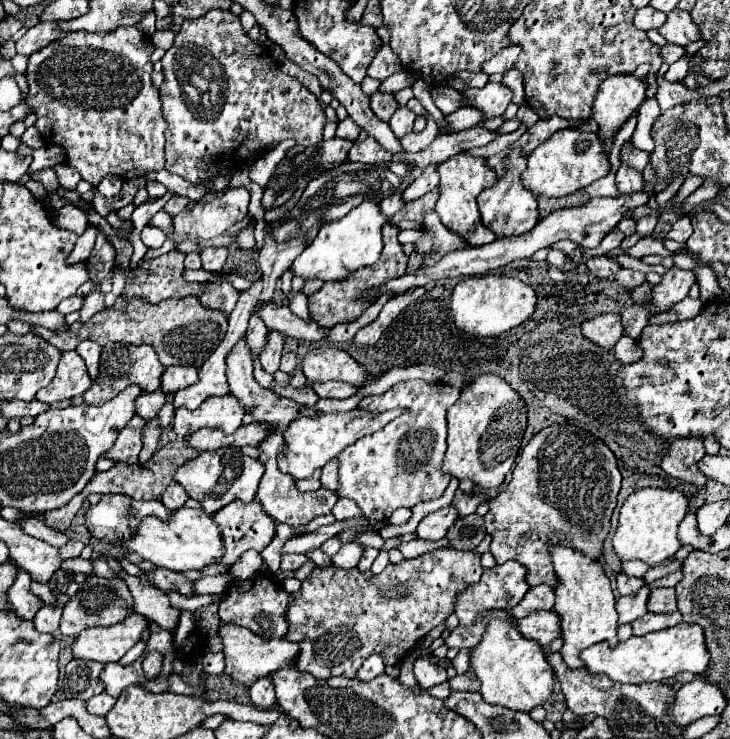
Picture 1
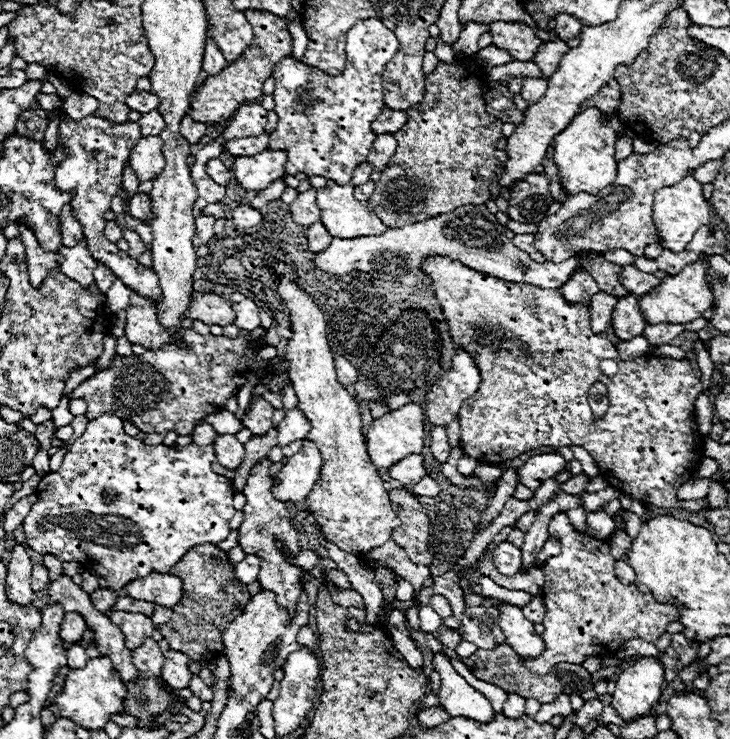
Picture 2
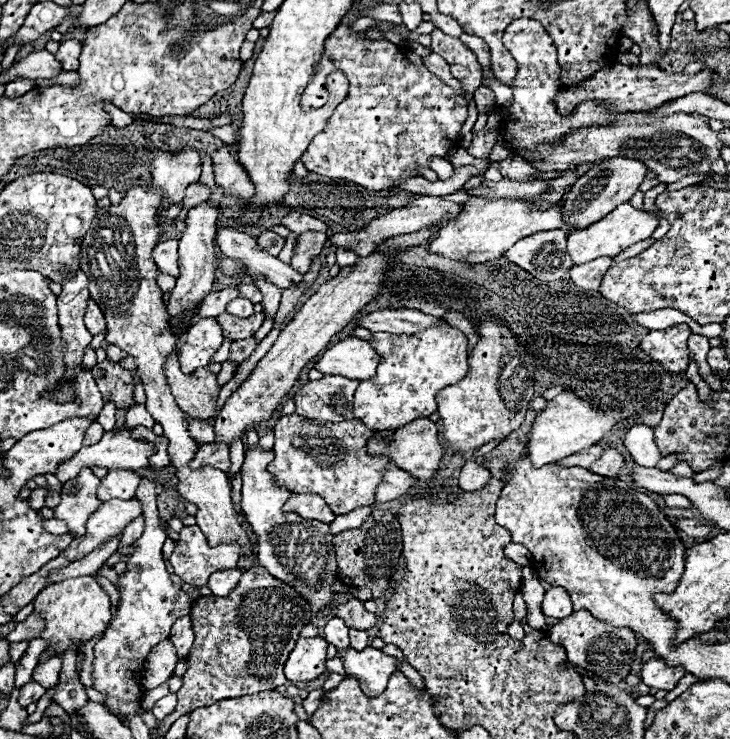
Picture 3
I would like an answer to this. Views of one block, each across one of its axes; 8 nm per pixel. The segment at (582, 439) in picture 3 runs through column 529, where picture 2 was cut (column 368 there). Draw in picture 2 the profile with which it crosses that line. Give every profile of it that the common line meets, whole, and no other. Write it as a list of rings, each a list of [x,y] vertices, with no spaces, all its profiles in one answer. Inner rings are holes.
[[[408,404],[400,410],[392,410],[392,412],[384,414],[382,418],[374,420],[372,428],[366,434],[366,450],[368,450],[372,464],[378,470],[386,470],[386,468],[398,464],[408,454],[422,454],[422,450],[424,450],[424,422],[426,422],[426,414],[424,414],[422,406],[418,406],[418,404]]]

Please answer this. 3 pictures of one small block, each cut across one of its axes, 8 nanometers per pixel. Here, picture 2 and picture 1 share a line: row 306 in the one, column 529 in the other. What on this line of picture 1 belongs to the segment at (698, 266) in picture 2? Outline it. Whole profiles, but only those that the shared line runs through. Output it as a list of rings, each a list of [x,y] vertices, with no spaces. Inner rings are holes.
[[[492,620],[486,624],[480,642],[470,650],[470,668],[480,684],[478,692],[490,704],[528,712],[534,706],[542,706],[552,696],[554,672],[546,660],[544,648],[524,638],[508,620]]]

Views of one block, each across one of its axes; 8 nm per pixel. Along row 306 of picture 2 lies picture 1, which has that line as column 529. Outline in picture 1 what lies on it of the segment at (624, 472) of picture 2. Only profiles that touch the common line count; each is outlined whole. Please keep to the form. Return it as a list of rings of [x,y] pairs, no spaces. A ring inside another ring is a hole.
[[[554,424],[542,430],[524,446],[508,488],[502,494],[498,494],[492,502],[488,502],[490,512],[484,518],[486,532],[492,536],[490,552],[496,564],[516,560],[526,568],[526,582],[530,586],[550,584],[554,588],[554,584],[558,584],[558,578],[554,576],[548,552],[550,540],[558,540],[558,544],[570,544],[570,548],[578,548],[578,552],[586,552],[586,556],[598,560],[604,552],[602,544],[610,532],[610,516],[616,506],[620,482],[622,474],[618,470],[616,456],[602,440],[576,426]]]

